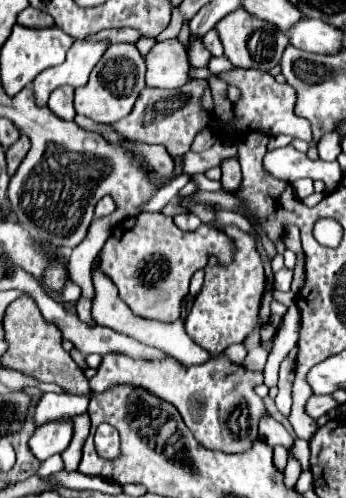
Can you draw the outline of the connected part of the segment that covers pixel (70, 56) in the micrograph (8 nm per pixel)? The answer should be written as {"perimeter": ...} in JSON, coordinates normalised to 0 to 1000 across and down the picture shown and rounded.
{"perimeter":[[[220,80],[202,92],[202,104],[191,108],[185,129],[156,133],[156,137],[133,137],[98,161],[92,173],[98,173],[104,205],[116,213],[127,213],[139,205],[145,185],[168,173],[185,173],[185,169],[202,169],[214,177],[243,173],[254,165],[266,137],[301,112],[312,92],[318,92],[318,84],[306,84],[306,80],[295,80],[295,84],[225,84]]]}

